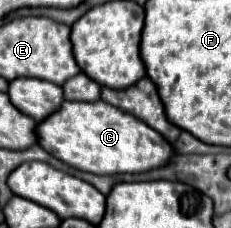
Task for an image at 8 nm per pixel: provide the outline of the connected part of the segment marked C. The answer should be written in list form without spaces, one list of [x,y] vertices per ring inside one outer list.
[[[62,101],[62,105],[36,125],[38,145],[62,163],[94,175],[142,173],[164,165],[172,155],[172,145],[136,117],[110,107],[104,101]]]

